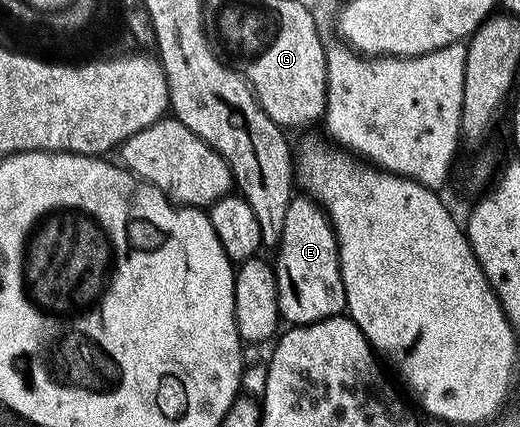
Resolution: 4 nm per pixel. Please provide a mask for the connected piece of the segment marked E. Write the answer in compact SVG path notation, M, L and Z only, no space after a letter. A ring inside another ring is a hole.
M295 196L287 204L287 220L283 220L283 236L275 254L279 312L286 323L309 326L324 318L336 318L346 309L337 237L318 202L308 196Z

